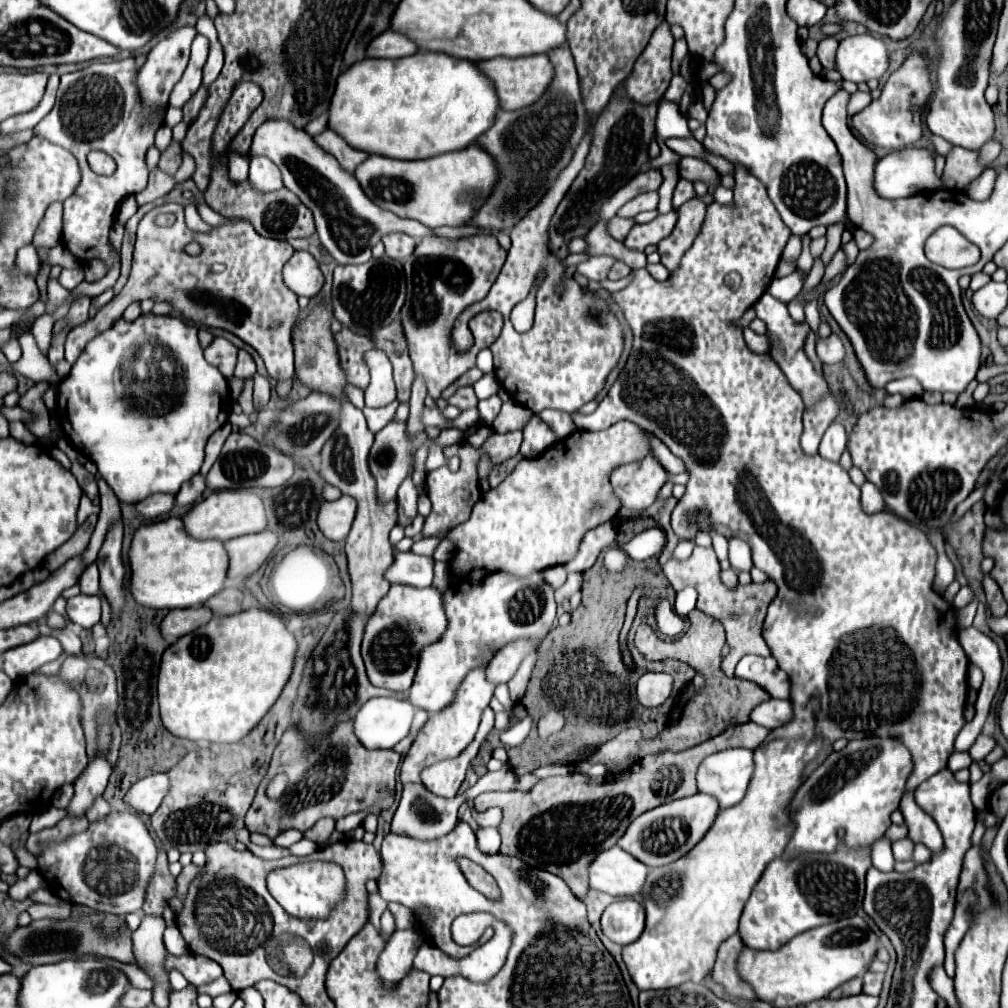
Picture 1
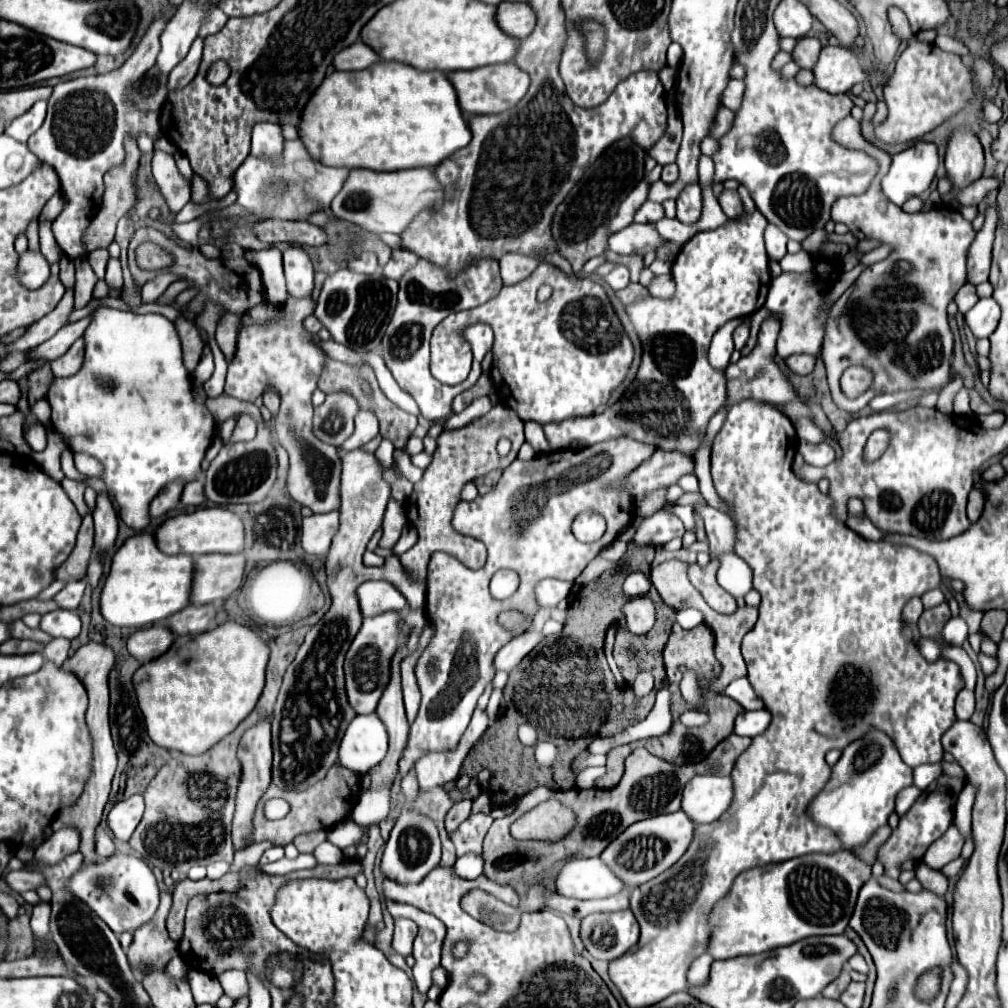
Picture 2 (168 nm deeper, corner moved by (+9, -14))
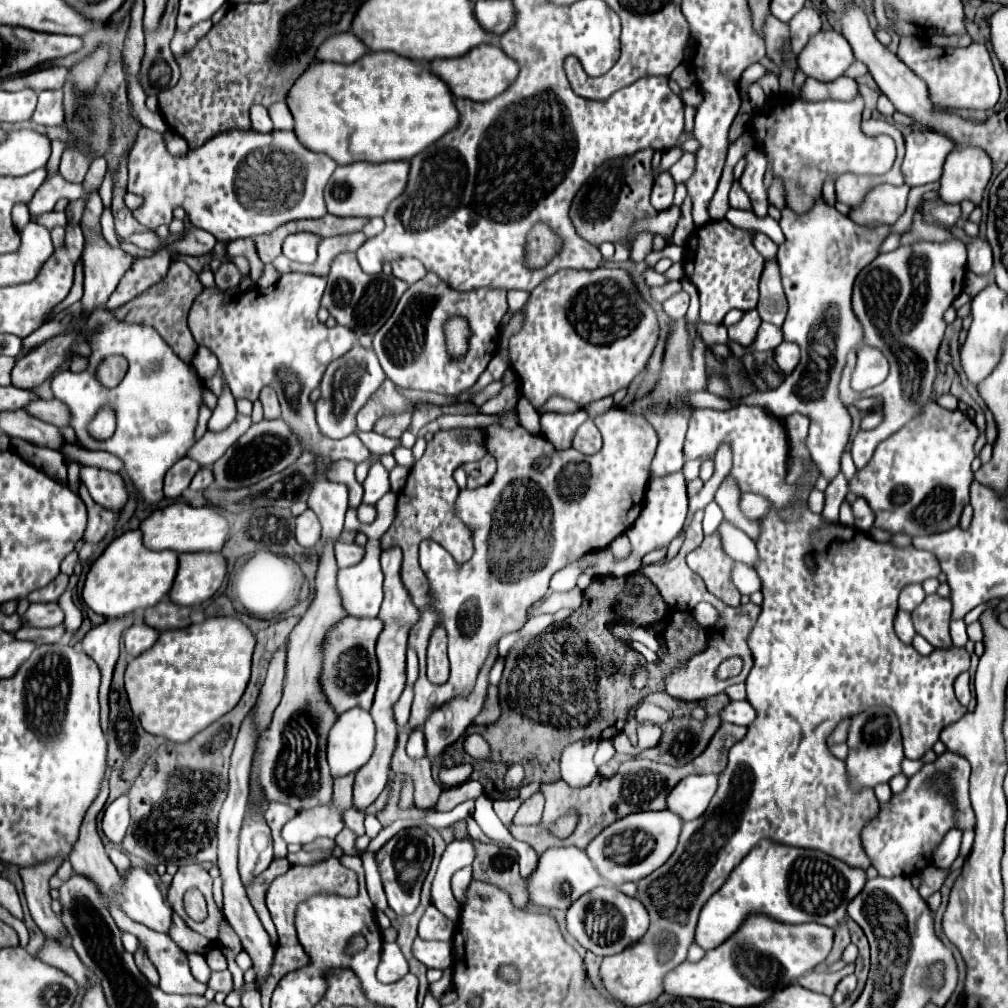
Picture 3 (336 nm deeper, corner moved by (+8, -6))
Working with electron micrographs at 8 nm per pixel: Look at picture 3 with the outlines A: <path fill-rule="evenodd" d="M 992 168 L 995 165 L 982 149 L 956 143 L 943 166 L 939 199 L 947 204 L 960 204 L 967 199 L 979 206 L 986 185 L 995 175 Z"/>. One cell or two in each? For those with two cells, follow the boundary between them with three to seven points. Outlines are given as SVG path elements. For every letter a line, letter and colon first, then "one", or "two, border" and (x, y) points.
A: one

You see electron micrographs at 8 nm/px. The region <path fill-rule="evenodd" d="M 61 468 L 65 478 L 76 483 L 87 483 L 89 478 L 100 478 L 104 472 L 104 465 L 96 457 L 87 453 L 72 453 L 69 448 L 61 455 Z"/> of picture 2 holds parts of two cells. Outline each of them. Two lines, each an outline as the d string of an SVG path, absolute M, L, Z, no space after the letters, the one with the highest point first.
M68 448L66 451L63 451L61 455L61 468L65 475L65 478L72 479L76 483L87 483L89 478L87 475L79 473L78 469L74 465L74 454Z
M73 453L74 465L79 473L87 475L87 478L100 478L104 472L104 465L96 457L87 453Z

